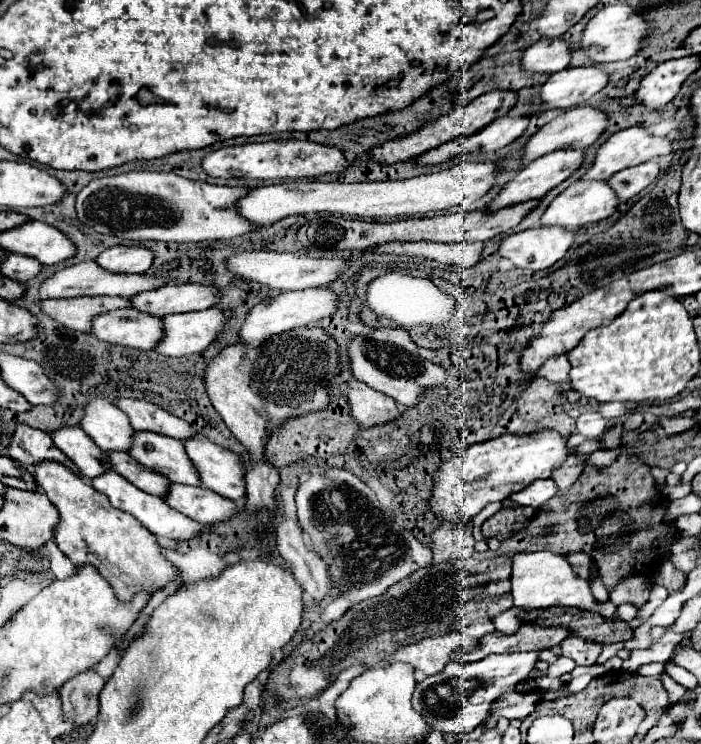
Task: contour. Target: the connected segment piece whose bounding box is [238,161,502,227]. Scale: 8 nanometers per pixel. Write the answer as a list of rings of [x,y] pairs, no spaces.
[[[498,161],[482,163],[456,163],[438,173],[420,175],[404,181],[384,181],[384,183],[322,183],[322,181],[290,181],[270,187],[250,189],[244,199],[238,201],[238,211],[262,227],[274,225],[288,215],[304,213],[340,213],[340,215],[360,215],[360,217],[400,217],[428,211],[442,211],[452,207],[468,209],[474,201],[486,195],[496,185],[496,175],[502,167]]]

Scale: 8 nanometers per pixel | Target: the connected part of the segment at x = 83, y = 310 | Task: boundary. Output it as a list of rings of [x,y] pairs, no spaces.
[[[72,297],[46,299],[42,303],[42,311],[46,311],[54,321],[84,333],[90,333],[96,315],[124,307],[132,307],[132,301],[124,297]]]

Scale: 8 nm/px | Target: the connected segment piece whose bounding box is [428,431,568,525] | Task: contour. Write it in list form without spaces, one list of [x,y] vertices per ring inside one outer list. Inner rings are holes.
[[[540,431],[534,435],[502,435],[498,439],[478,443],[468,447],[468,451],[460,457],[454,457],[452,461],[444,463],[438,473],[434,475],[434,489],[428,499],[430,511],[440,519],[454,525],[466,525],[472,521],[488,503],[492,501],[504,501],[512,495],[512,491],[520,491],[522,487],[534,483],[536,479],[548,479],[552,471],[568,457],[568,445],[558,431]]]

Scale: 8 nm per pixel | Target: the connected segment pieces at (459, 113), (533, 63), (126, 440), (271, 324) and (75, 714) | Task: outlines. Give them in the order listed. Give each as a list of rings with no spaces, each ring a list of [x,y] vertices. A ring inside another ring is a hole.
[[[492,89],[484,95],[480,95],[478,99],[474,99],[470,105],[460,107],[456,111],[452,111],[446,117],[440,117],[434,123],[428,123],[426,127],[422,127],[422,131],[416,131],[416,135],[406,135],[406,139],[396,139],[394,143],[384,143],[382,147],[376,147],[372,151],[372,159],[378,163],[398,163],[398,161],[406,161],[412,157],[418,157],[422,153],[426,153],[428,149],[434,149],[454,137],[462,137],[462,135],[470,135],[480,131],[482,127],[486,127],[488,123],[492,123],[496,117],[506,115],[514,105],[516,105],[518,97],[512,89]]]
[[[540,39],[538,43],[534,43],[532,47],[528,47],[524,51],[522,57],[522,67],[528,71],[544,71],[544,73],[556,73],[562,71],[570,65],[570,45],[560,39]]]
[[[94,399],[94,403],[86,407],[80,427],[104,451],[130,451],[136,433],[128,417],[108,399]]]
[[[318,287],[318,289],[302,289],[302,291],[288,291],[278,297],[266,299],[252,307],[252,311],[246,315],[244,325],[240,329],[240,341],[246,345],[260,345],[270,335],[278,335],[284,331],[290,331],[294,327],[304,327],[312,325],[324,317],[330,317],[332,313],[338,311],[338,297],[332,289],[328,287]]]
[[[92,669],[68,679],[58,691],[64,719],[74,725],[90,723],[98,715],[98,695],[102,687],[104,679]]]

